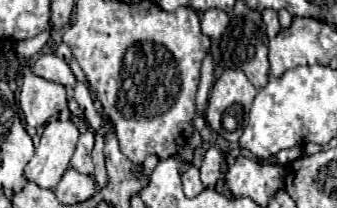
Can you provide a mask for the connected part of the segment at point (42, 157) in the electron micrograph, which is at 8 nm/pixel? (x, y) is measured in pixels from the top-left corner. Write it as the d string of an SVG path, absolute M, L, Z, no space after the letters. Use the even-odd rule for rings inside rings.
M71 119L49 121L33 159L25 167L27 179L43 189L55 189L63 173L69 169L69 161L75 153L77 139L79 129Z

